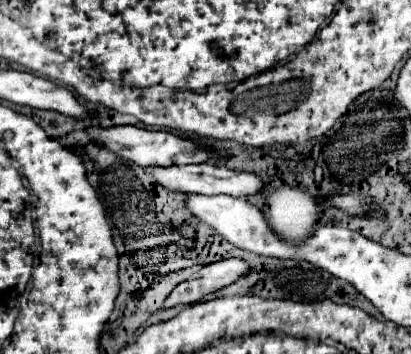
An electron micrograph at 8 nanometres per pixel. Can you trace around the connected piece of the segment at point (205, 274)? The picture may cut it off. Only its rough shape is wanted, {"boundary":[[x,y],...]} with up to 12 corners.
{"boundary":[[238,258],[206,264],[180,282],[164,310],[196,304],[236,282],[250,266]]}

